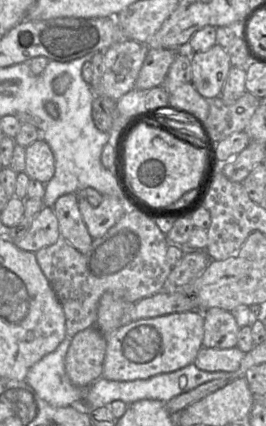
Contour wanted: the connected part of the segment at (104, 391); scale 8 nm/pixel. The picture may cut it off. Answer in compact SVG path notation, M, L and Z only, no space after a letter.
M194 362L174 372L161 373L148 379L137 379L133 381L111 381L99 378L90 385L90 389L83 403L89 410L96 410L100 407L107 406L113 401L120 400L128 406L134 402L148 399L168 402L169 400L187 393L196 387L216 379L231 380L231 375L228 372L216 371L208 372L199 369Z

